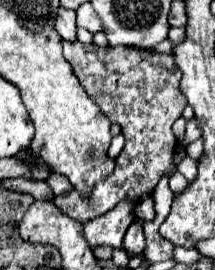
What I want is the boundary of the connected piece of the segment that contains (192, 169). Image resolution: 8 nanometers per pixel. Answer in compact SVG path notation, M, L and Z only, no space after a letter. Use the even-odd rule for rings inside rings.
M184 158L184 160L178 164L176 170L182 172L182 174L186 176L186 180L190 182L190 180L194 178L194 174L196 174L196 160L192 160L192 158Z

